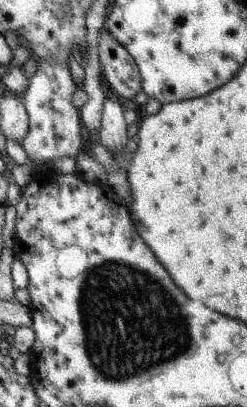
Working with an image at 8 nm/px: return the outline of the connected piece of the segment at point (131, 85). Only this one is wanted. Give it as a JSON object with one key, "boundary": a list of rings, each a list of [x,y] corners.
{"boundary":[[[100,28],[97,41],[97,56],[100,62],[101,75],[108,83],[108,87],[116,97],[133,100],[136,93],[141,91],[140,76],[132,58],[126,53],[126,50],[110,34],[108,30]]]}

